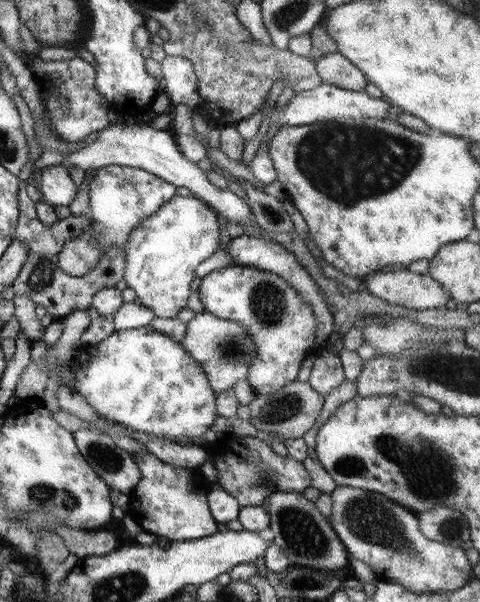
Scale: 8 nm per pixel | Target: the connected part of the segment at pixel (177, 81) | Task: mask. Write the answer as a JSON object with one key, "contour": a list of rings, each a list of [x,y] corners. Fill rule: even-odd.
{"contour":[[[166,55],[160,65],[163,71],[161,88],[172,105],[185,103],[196,108],[201,97],[193,63],[185,57]]]}

